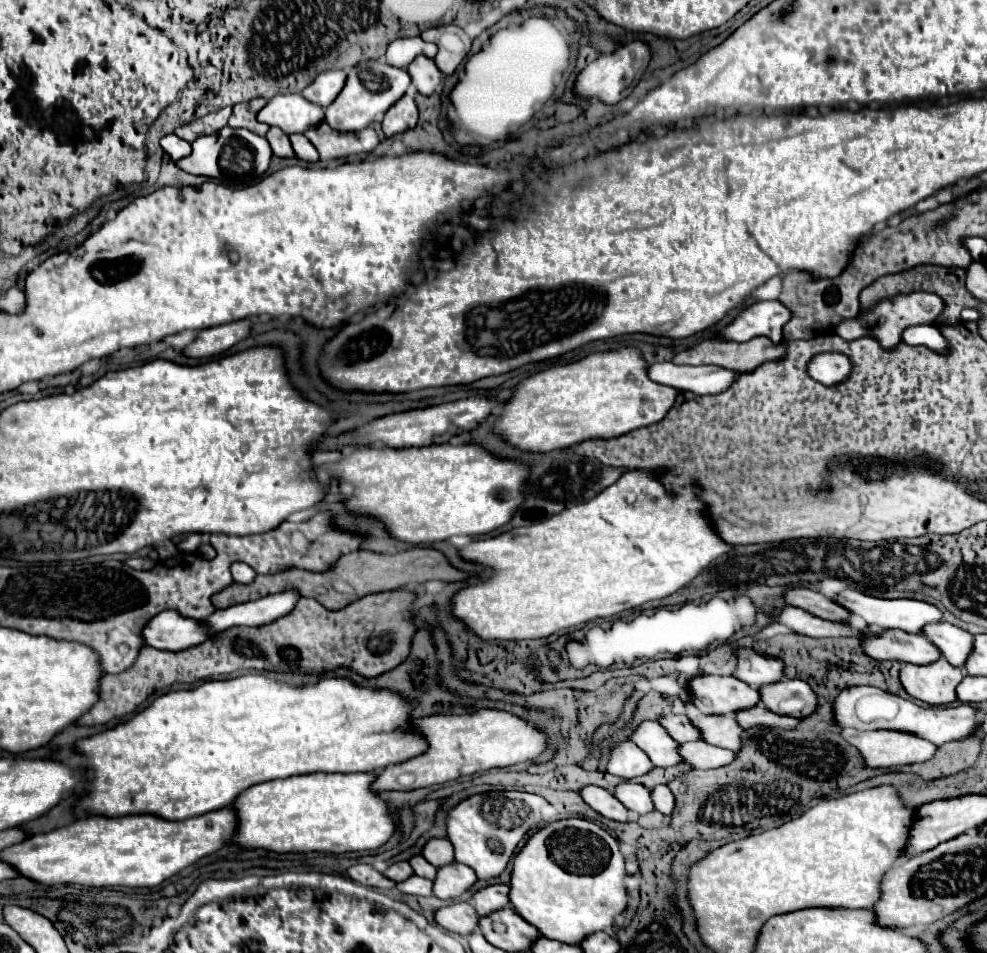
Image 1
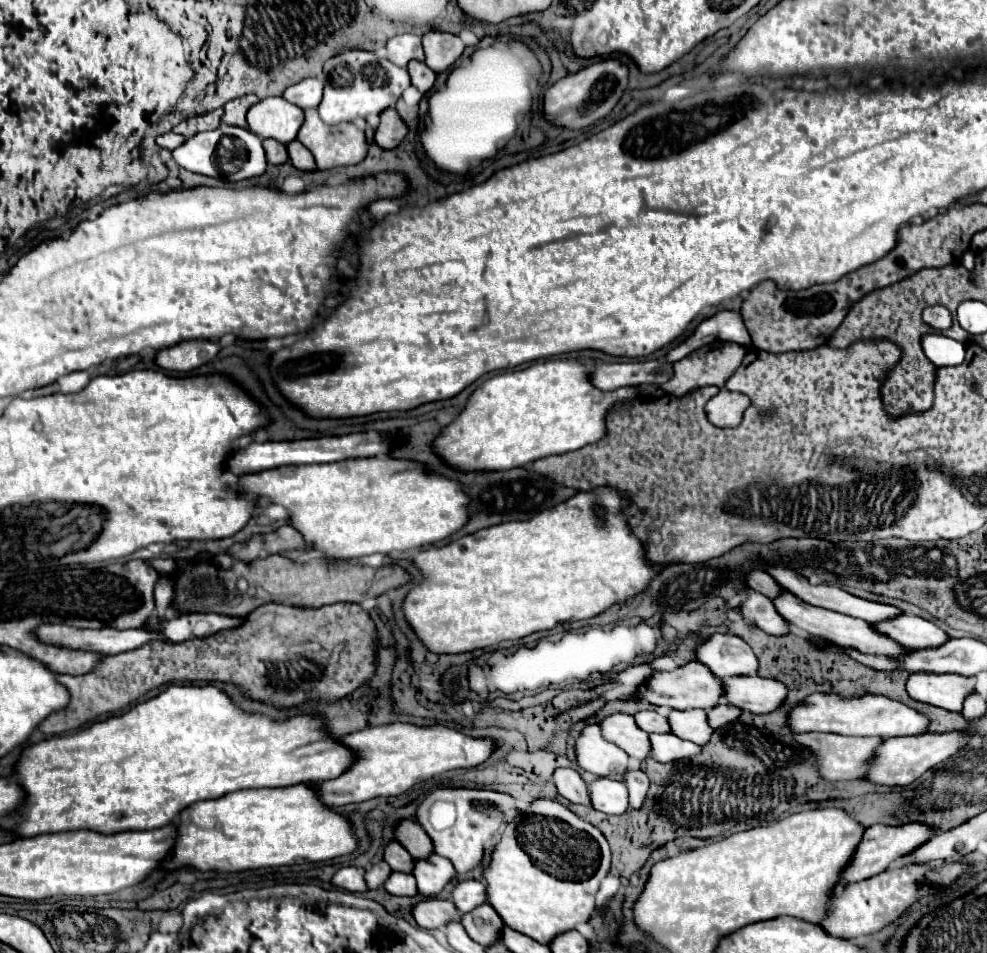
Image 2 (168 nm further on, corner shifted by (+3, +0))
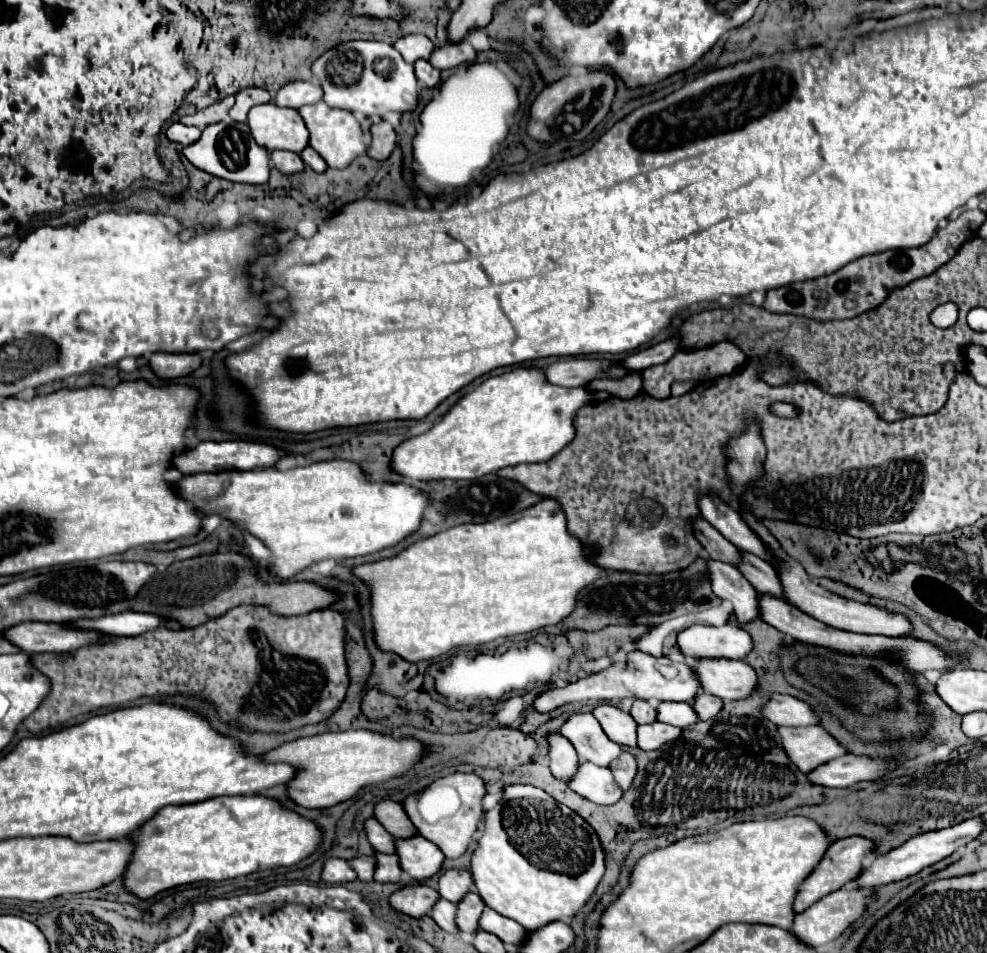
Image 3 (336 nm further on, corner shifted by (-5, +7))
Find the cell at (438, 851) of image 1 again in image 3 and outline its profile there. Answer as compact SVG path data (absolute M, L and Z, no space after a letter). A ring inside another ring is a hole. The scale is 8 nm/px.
M379 801L373 809L373 815L395 839L405 839L417 833L403 807L395 801Z

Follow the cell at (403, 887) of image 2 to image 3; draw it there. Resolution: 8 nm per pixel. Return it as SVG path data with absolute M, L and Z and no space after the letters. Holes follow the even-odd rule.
M375 853L377 869L375 869L375 881L385 881L385 883L399 883L401 881L401 867L397 863L397 857L393 855L383 855Z

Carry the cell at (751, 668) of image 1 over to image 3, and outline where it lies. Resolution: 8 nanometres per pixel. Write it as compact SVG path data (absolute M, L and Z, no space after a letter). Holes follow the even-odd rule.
M691 625L677 635L677 645L685 657L727 657L743 659L751 651L751 637L737 625L709 627Z

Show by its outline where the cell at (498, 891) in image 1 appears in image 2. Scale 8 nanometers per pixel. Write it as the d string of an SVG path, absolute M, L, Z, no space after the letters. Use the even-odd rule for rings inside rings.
M465 880L461 884L457 884L451 892L451 898L455 902L455 906L467 914L471 912L473 908L485 904L485 884L483 882L477 882L477 880Z

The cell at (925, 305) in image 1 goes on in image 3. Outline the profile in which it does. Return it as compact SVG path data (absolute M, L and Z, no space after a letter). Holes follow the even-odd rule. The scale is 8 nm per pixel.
M943 303L939 305L933 313L931 313L931 321L937 325L937 327L949 327L957 321L957 305L953 303Z

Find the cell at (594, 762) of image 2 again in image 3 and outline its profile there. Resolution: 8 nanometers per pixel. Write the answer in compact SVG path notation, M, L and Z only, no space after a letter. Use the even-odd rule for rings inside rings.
M575 713L571 715L559 729L561 735L565 735L581 761L591 761L601 767L609 767L613 759L619 757L623 751L621 745L613 743L593 717L593 713Z

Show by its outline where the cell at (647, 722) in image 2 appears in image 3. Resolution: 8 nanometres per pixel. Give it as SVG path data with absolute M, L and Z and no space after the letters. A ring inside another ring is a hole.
M637 699L637 701L633 703L629 715L631 715L637 723L653 723L653 721L655 721L655 707L651 707L649 701Z

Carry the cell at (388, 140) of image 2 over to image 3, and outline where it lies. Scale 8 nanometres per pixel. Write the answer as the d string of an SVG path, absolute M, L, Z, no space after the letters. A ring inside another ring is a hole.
M381 121L377 125L371 125L371 135L373 135L373 141L367 149L367 155L377 161L385 161L395 149L395 141L397 141L395 129L391 127L391 123Z

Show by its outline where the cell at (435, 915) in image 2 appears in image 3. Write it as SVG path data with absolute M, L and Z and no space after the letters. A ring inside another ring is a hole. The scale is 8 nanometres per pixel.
M405 885L389 897L389 905L397 913L421 917L431 911L437 899L439 899L439 893L427 885Z

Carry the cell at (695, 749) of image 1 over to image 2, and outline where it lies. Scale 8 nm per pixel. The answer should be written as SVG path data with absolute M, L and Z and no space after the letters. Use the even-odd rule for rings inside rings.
M651 734L649 738L651 738L651 748L653 748L651 758L659 762L683 760L689 756L697 756L697 752L701 752L701 746L689 740L681 740L673 734Z

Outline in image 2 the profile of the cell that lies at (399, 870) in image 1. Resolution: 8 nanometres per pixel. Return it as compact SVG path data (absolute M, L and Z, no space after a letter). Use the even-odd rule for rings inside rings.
M381 860L381 862L377 862L371 870L367 870L365 872L365 880L367 880L367 886L371 888L371 890L375 890L375 888L381 888L385 882L387 882L387 878L391 876L391 868L389 868L389 864L385 864L385 860Z

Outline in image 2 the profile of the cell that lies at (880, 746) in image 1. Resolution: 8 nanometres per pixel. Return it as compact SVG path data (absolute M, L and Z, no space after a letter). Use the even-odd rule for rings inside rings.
M805 732L797 734L795 740L811 748L819 758L819 774L825 780L853 780L865 772L873 748L883 744L881 738L857 738L841 734Z

